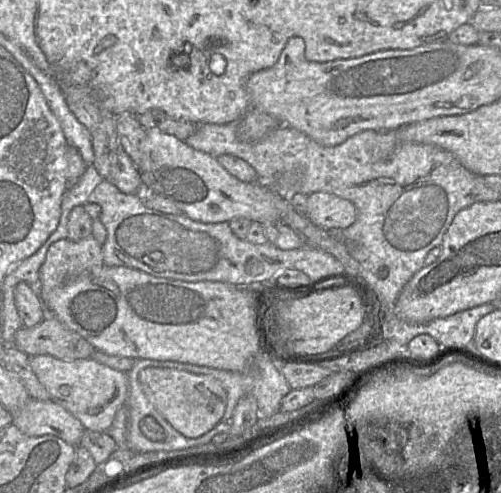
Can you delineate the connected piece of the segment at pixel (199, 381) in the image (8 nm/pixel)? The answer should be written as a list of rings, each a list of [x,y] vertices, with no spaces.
[[[149,367],[140,372],[140,384],[159,413],[188,438],[197,438],[212,430],[222,419],[226,409],[225,388],[219,380],[209,375]]]

